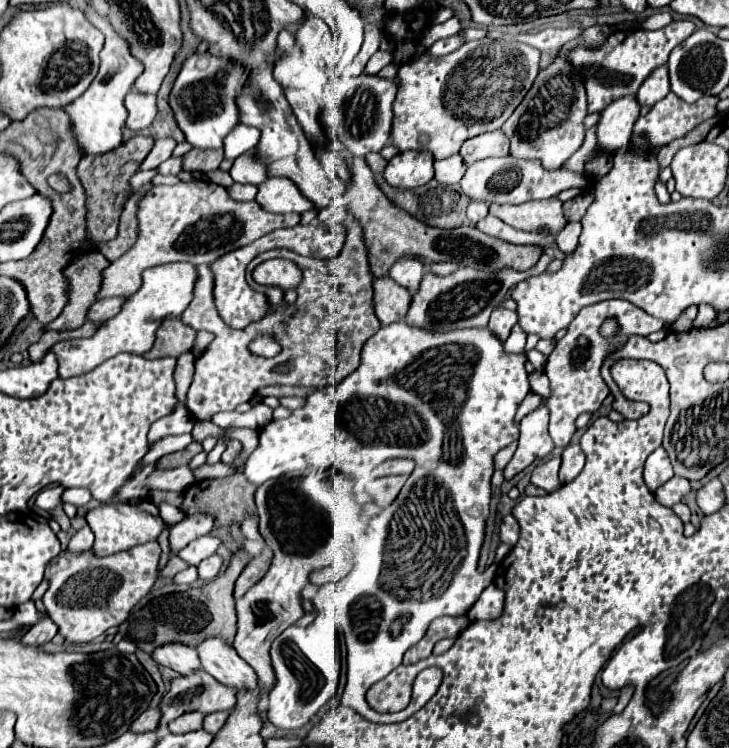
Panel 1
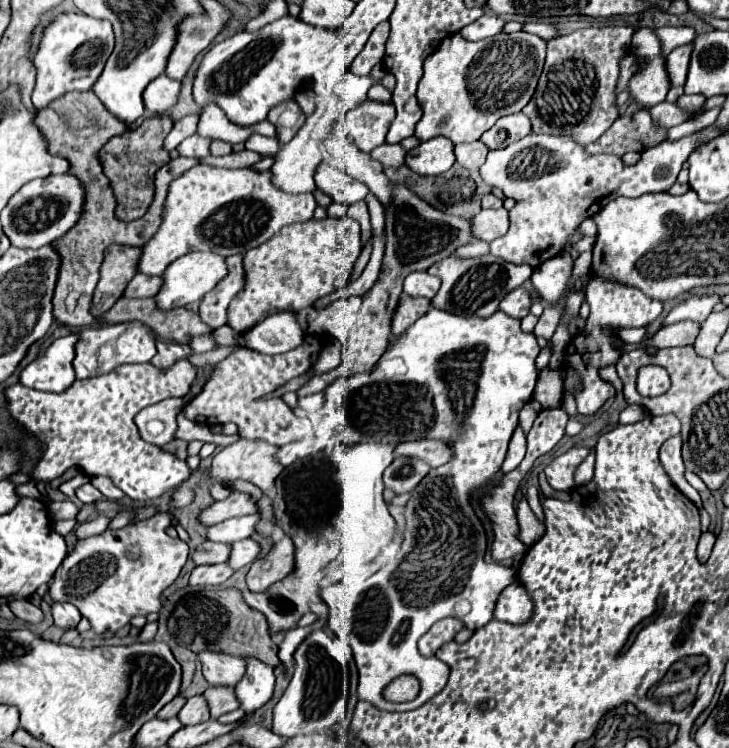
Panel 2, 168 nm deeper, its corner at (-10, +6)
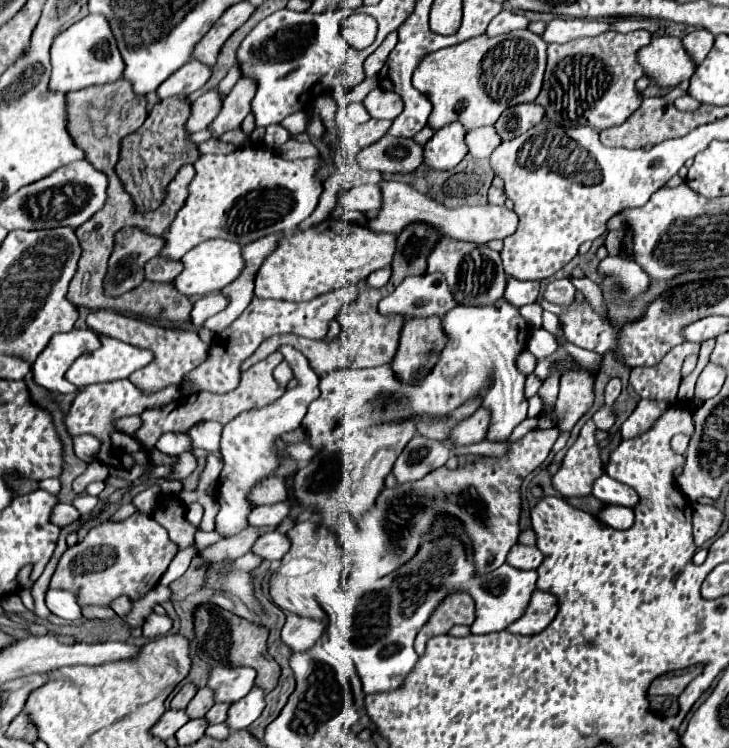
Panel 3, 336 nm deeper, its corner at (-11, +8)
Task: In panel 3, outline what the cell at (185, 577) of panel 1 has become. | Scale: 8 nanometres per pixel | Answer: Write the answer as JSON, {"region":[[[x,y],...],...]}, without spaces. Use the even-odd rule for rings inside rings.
{"region":[[[249,552],[249,554],[245,554],[245,556],[241,556],[241,558],[235,560],[235,568],[239,568],[239,570],[253,570],[253,568],[257,568],[261,562],[263,562],[261,556]]]}

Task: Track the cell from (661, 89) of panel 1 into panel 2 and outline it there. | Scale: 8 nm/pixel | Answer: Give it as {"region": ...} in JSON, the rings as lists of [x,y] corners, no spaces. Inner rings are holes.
{"region":[[[680,46],[678,50],[672,50],[666,56],[666,72],[668,72],[668,80],[672,86],[684,86],[686,82],[686,70],[688,70],[688,62],[690,62],[690,46]]]}

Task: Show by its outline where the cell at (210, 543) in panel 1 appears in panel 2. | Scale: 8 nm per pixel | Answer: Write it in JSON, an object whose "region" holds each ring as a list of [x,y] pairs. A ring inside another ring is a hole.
{"region":[[[248,514],[248,516],[238,516],[238,518],[230,518],[226,522],[214,524],[208,528],[206,538],[210,542],[222,542],[222,544],[232,544],[236,540],[244,540],[250,538],[254,534],[254,524],[258,522],[256,514]]]}

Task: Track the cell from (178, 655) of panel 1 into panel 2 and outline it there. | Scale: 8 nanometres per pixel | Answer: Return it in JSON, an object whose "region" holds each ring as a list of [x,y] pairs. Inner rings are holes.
{"region":[[[198,652],[204,678],[210,686],[234,686],[244,674],[244,658],[224,652]]]}

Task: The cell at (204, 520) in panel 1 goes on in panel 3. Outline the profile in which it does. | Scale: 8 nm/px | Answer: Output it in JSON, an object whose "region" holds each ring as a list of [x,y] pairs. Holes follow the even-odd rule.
{"region":[[[271,476],[271,478],[265,478],[263,482],[257,484],[257,488],[251,492],[249,500],[253,506],[263,506],[263,504],[275,504],[275,502],[281,502],[287,498],[287,484],[285,484],[285,478],[283,476]]]}

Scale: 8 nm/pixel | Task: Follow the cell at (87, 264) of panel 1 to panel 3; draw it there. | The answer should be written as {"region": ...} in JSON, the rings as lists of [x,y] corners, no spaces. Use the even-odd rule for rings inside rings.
{"region":[[[123,228],[115,236],[115,250],[109,258],[105,292],[121,296],[145,280],[143,266],[161,252],[163,236],[151,236],[141,228]]]}

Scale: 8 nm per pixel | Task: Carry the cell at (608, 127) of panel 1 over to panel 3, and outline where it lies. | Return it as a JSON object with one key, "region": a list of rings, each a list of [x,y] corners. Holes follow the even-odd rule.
{"region":[[[655,36],[647,48],[641,48],[639,62],[643,64],[645,74],[661,88],[673,88],[679,82],[689,80],[697,70],[697,64],[683,48],[683,42],[669,36]]]}

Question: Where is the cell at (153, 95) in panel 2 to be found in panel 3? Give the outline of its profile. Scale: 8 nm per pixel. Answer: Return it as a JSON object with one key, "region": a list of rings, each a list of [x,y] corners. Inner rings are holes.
{"region":[[[191,60],[183,68],[179,68],[179,72],[173,72],[157,88],[157,94],[159,94],[161,100],[169,98],[169,96],[175,96],[175,94],[189,96],[191,92],[199,90],[209,78],[211,78],[211,68],[203,62],[199,62],[199,60]]]}

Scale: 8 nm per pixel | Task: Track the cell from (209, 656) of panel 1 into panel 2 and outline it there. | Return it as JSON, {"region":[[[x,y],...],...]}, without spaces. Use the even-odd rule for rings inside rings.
{"region":[[[246,656],[244,660],[246,660],[246,674],[236,684],[236,696],[244,712],[254,714],[260,706],[264,706],[272,698],[276,676],[270,664],[254,656]]]}

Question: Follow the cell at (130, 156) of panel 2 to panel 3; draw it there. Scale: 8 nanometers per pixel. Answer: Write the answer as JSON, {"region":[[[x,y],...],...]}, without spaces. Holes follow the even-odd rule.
{"region":[[[171,96],[153,106],[153,112],[147,116],[145,124],[123,138],[121,156],[115,166],[125,190],[133,196],[137,210],[155,210],[167,196],[167,186],[175,178],[177,170],[183,164],[195,164],[199,154],[197,144],[189,140],[189,132],[185,128],[187,118],[191,116],[191,104],[185,96]]]}

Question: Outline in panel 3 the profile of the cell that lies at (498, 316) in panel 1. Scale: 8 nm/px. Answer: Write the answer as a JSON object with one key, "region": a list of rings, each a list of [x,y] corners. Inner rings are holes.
{"region":[[[507,278],[505,286],[505,300],[509,300],[513,306],[521,308],[525,304],[535,302],[539,296],[539,280],[533,282],[521,282],[517,278]]]}

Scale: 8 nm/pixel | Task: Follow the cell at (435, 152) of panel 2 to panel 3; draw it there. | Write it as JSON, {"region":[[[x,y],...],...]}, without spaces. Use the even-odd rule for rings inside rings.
{"region":[[[451,122],[439,128],[435,136],[425,144],[425,154],[423,154],[425,164],[437,170],[455,168],[469,152],[465,144],[465,134],[467,130],[459,122]],[[445,164],[455,164],[455,166],[445,166]]]}

